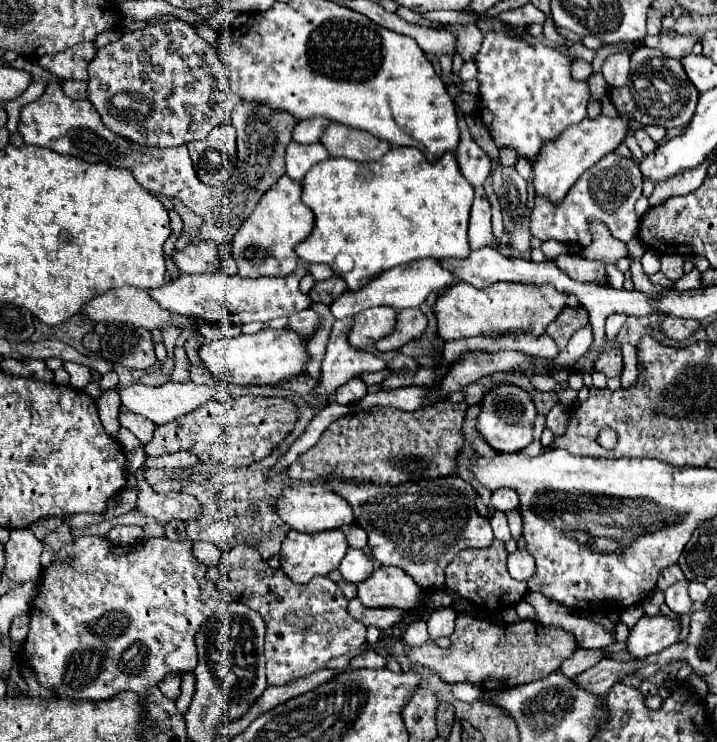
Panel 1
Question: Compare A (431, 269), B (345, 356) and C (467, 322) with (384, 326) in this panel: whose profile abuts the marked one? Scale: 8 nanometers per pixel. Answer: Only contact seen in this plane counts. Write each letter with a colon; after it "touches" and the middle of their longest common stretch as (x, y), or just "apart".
A: touches (376, 306)
B: touches (351, 344)
C: apart

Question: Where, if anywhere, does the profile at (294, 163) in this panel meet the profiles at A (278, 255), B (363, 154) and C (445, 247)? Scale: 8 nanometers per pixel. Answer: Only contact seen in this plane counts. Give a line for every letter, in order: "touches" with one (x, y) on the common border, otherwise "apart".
A: touches (292, 178)
B: touches (325, 148)
C: touches (313, 166)

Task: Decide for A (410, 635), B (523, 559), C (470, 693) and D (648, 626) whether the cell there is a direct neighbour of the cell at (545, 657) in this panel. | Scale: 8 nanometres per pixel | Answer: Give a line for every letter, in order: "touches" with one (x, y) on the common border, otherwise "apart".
A: touches (415, 645)
B: apart
C: touches (468, 683)
D: apart

